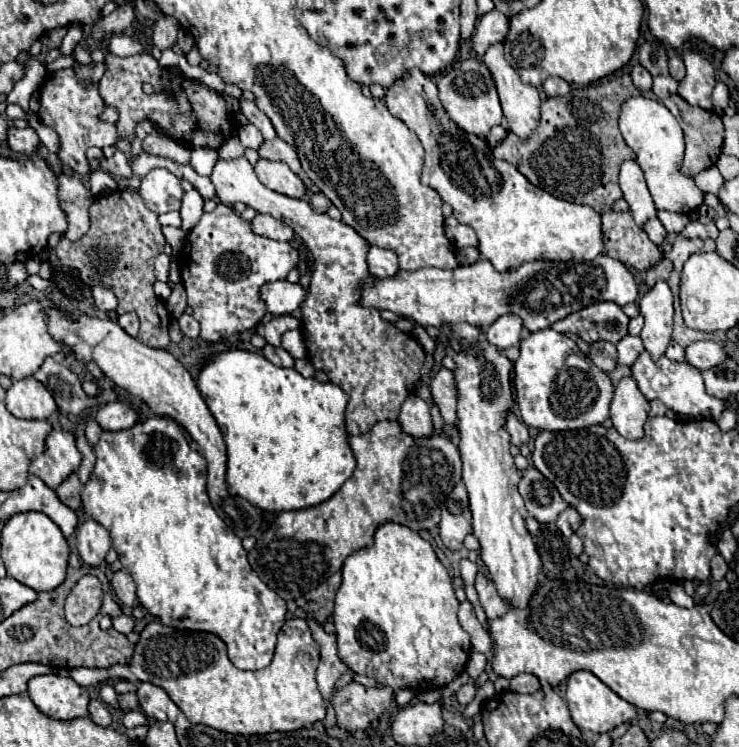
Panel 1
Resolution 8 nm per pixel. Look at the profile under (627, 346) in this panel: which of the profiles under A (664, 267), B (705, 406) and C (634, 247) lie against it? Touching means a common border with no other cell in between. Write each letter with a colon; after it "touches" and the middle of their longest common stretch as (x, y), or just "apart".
A: apart
B: touches (637, 358)
C: apart

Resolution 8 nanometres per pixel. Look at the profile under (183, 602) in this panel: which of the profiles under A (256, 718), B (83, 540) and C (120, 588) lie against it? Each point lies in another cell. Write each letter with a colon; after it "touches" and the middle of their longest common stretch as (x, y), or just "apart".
A: touches (226, 645)
B: touches (102, 526)
C: touches (134, 582)

